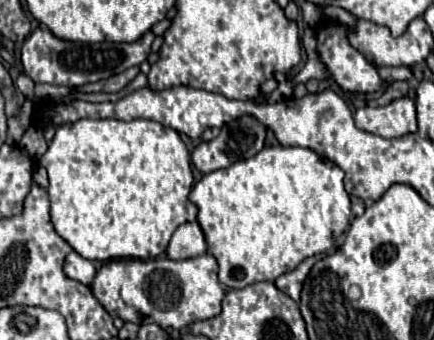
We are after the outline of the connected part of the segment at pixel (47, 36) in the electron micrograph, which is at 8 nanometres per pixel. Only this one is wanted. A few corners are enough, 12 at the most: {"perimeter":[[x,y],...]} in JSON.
{"perimeter":[[38,26],[22,46],[34,82],[82,86],[140,66],[154,40],[70,42]]}

